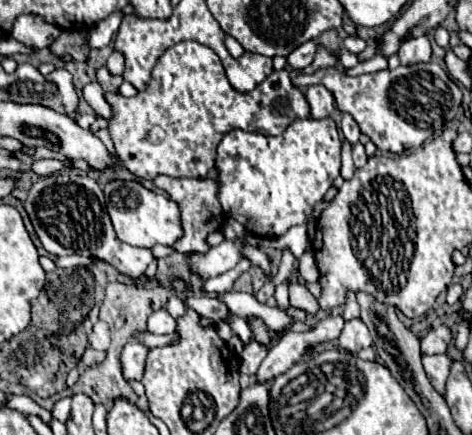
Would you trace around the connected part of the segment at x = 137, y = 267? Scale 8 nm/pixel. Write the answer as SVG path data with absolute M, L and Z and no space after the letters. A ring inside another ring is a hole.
M63 168L61 172L51 174L47 178L39 178L29 190L29 196L25 200L25 210L31 218L31 224L43 248L53 256L69 256L69 254L93 256L115 266L121 274L127 274L129 278L143 276L145 268L153 260L149 248L137 248L125 244L115 236L113 224L105 210L105 196L101 186L93 178L79 176L69 168Z

